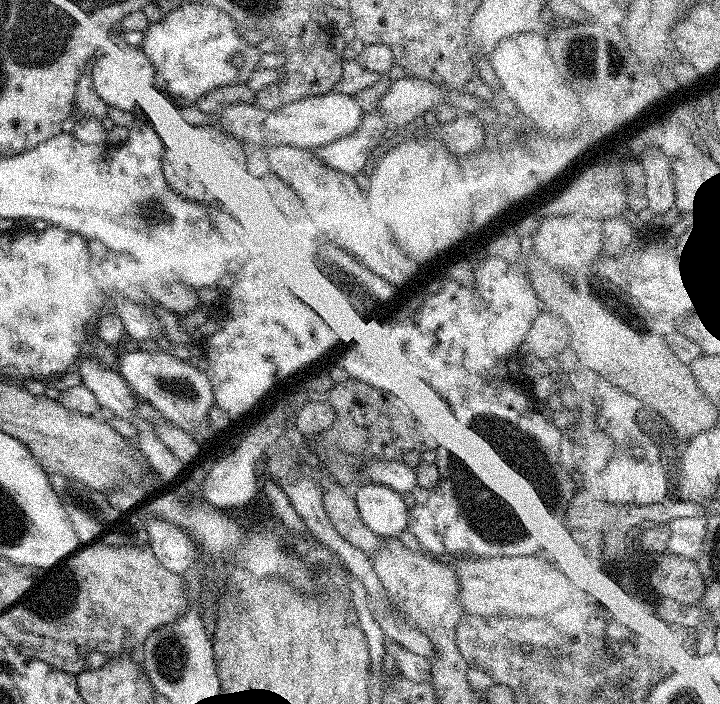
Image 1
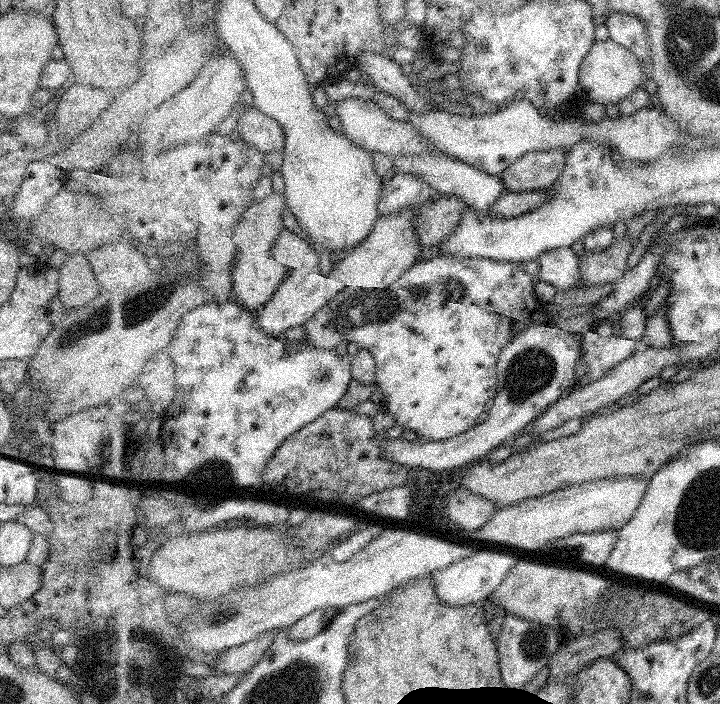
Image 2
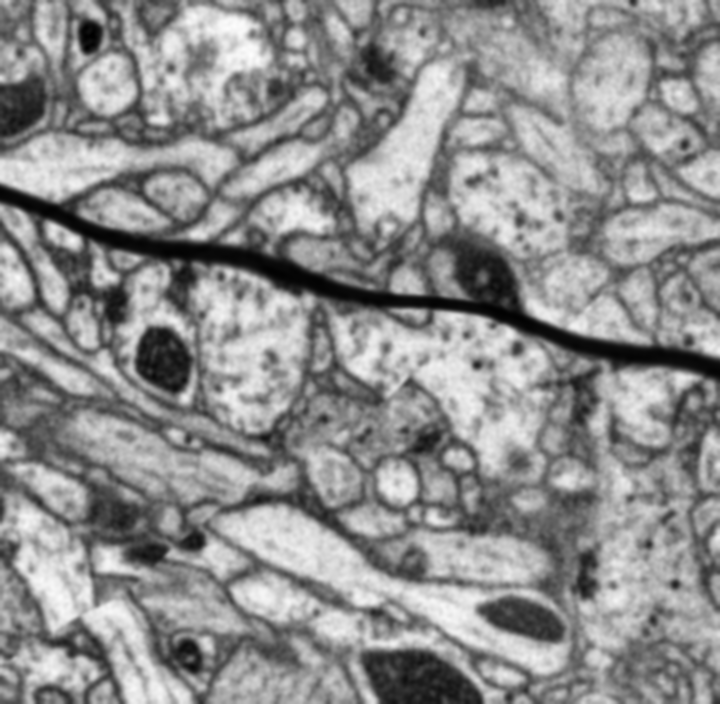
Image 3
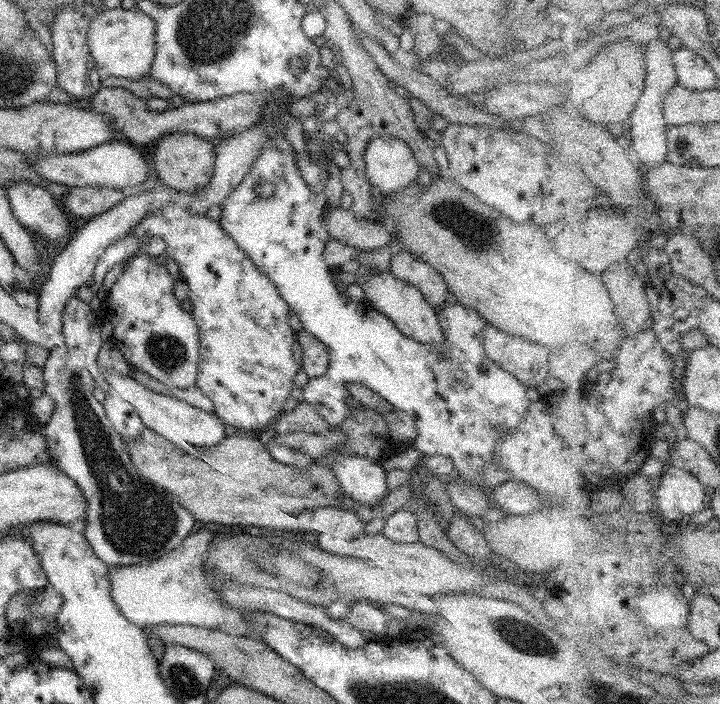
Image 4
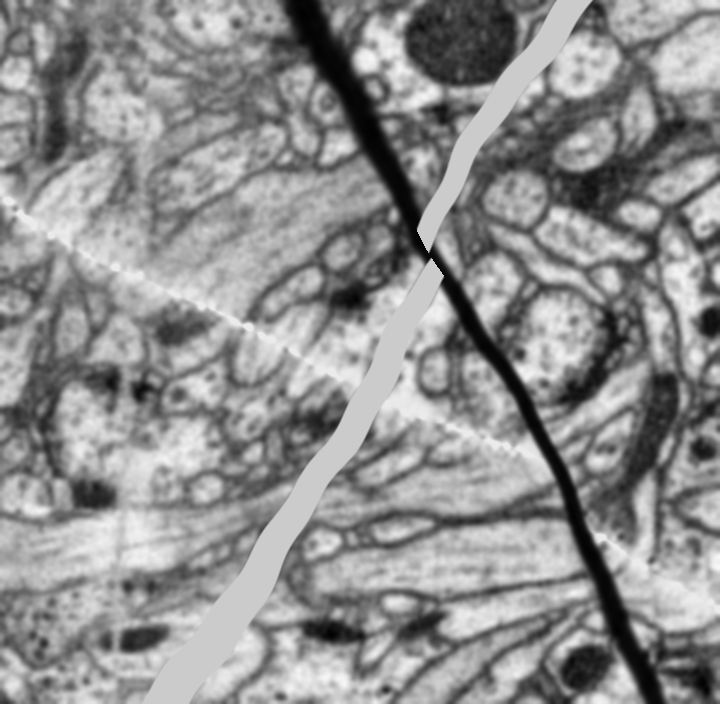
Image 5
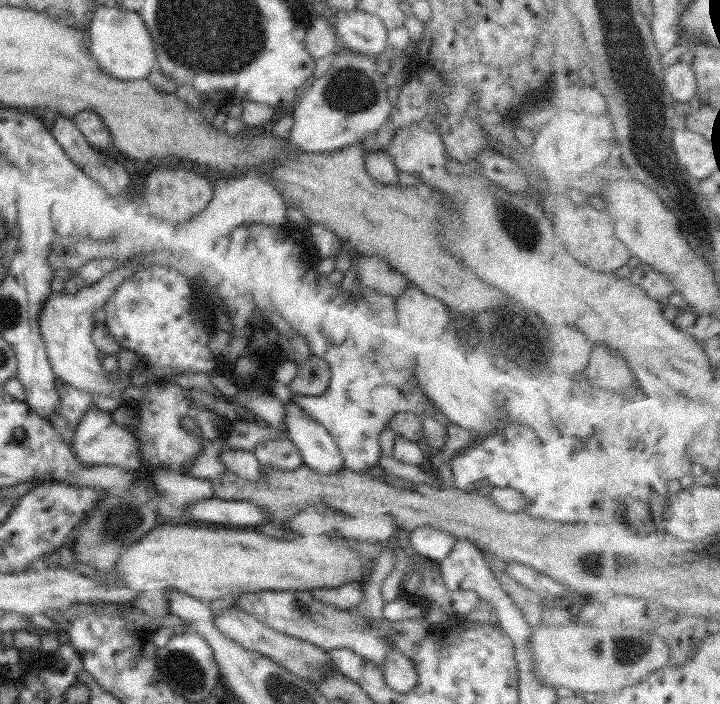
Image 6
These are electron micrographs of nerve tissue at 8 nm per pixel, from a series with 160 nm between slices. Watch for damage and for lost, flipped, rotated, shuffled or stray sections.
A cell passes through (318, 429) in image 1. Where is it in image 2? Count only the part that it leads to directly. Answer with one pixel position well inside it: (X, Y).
(539, 365)

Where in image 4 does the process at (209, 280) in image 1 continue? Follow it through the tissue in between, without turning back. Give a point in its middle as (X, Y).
(115, 254)

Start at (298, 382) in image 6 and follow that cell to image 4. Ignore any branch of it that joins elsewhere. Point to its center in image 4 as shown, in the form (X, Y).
(315, 357)

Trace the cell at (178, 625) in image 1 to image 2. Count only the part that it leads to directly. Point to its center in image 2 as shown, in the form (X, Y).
(524, 647)

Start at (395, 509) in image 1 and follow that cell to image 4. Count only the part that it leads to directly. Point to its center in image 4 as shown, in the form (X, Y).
(363, 480)

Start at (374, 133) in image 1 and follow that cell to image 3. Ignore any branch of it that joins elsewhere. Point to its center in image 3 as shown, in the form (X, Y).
(218, 216)

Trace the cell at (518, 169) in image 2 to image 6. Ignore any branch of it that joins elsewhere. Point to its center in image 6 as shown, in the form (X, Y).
(177, 195)

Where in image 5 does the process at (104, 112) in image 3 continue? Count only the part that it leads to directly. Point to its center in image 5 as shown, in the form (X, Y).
(585, 62)

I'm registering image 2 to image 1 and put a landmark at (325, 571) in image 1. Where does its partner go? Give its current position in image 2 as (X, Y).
(373, 550)

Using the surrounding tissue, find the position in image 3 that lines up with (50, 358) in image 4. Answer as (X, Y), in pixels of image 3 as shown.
(28, 347)

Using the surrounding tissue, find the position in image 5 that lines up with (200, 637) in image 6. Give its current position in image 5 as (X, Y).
(573, 633)

